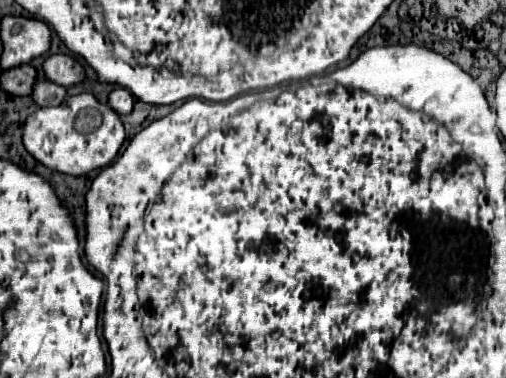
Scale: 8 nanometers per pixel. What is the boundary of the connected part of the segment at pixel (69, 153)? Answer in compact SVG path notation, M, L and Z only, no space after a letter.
M89 92L67 96L63 104L55 108L39 108L25 120L23 128L23 144L27 152L43 166L71 176L81 176L111 164L117 158L123 140L125 128L119 114L97 102L97 98Z

